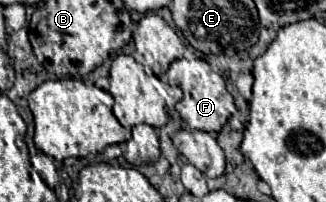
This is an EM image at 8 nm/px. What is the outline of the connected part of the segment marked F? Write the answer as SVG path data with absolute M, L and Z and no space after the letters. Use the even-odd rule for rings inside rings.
M176 59L170 63L166 77L168 77L170 85L178 85L184 91L184 97L176 103L176 109L188 129L218 133L222 129L222 125L228 121L228 117L236 111L234 99L226 91L226 83L224 83L222 75L214 73L204 59L190 59L190 61Z

